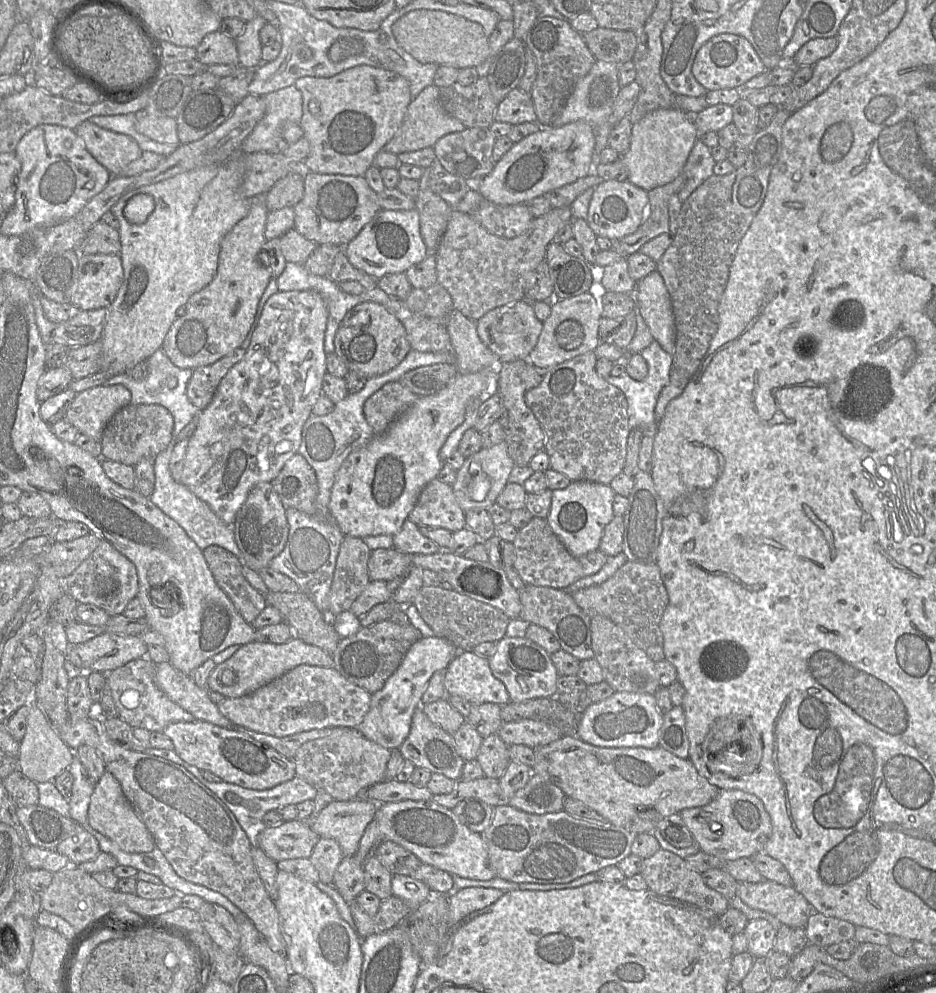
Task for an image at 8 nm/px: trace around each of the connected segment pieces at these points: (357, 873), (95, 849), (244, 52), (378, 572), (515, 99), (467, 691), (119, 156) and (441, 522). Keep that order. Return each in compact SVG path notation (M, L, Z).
M344 856L335 871L332 884L348 903L365 890L364 866L356 856Z
M79 825L74 834L63 840L56 851L66 855L76 866L95 859L101 852L98 841L83 825Z
M256 15L252 20L246 22L243 32L236 38L240 66L257 68L263 63L263 44L259 34L266 23L262 16Z
M394 547L372 551L368 560L371 581L390 581L405 574L412 566L412 555L400 552Z
M518 87L510 91L499 102L494 115L494 121L508 123L512 126L536 120L537 116L530 93L520 90Z
M460 651L445 669L444 687L447 695L460 696L471 704L495 703L505 705L510 702L505 685L494 677L488 658L471 651Z
M89 120L81 123L75 132L84 140L91 155L113 176L120 176L142 154L132 137L99 127Z
M437 478L423 488L407 519L418 526L440 527L452 533L466 527L465 513L457 502L452 485Z

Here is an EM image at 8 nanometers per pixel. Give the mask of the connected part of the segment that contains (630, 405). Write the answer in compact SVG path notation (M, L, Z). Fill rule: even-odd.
M634 307L636 315L636 331L626 348L627 354L640 353L645 359L648 367L648 373L644 380L636 381L632 379L625 371L620 376L602 377L611 385L619 388L625 395L627 401L628 426L631 429L641 430L644 435L654 435L658 422L655 419L655 406L661 390L666 386L670 379L672 368L672 355L668 354L660 344L653 338L649 327L640 314L639 307Z

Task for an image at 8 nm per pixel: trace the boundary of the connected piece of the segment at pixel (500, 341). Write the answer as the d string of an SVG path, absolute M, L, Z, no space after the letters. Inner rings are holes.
M519 300L488 311L476 321L476 330L481 341L496 355L501 362L526 359L538 341L543 328L533 309L533 303Z

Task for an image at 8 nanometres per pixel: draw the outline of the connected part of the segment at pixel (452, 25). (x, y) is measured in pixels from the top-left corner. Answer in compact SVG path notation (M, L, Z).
M411 11L392 25L392 33L397 44L423 64L448 65L456 69L474 68L490 56L488 37L480 24L444 11Z

